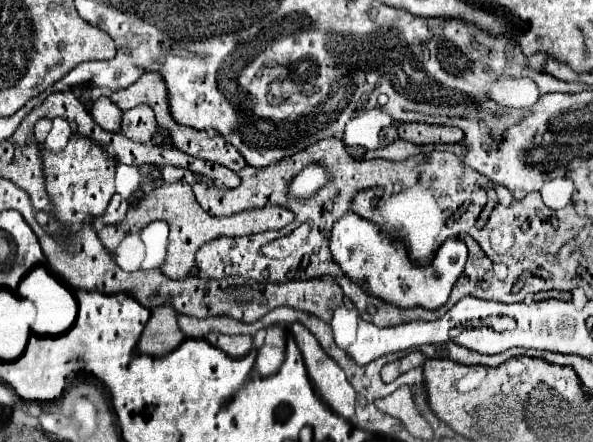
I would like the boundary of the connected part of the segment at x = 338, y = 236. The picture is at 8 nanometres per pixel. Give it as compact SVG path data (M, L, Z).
M344 213L342 219L334 223L328 247L334 263L338 263L342 273L360 285L366 295L374 295L376 299L396 307L442 307L448 301L456 279L462 275L468 257L468 249L462 239L446 239L434 253L430 265L418 267L410 261L402 241L386 235L376 223L356 213Z

